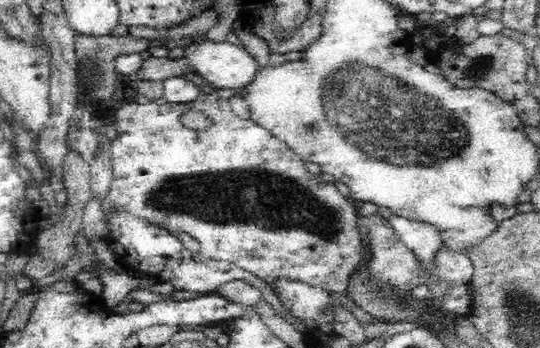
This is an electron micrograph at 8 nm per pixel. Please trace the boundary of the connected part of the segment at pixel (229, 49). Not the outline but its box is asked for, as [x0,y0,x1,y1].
[182,38,257,89]

